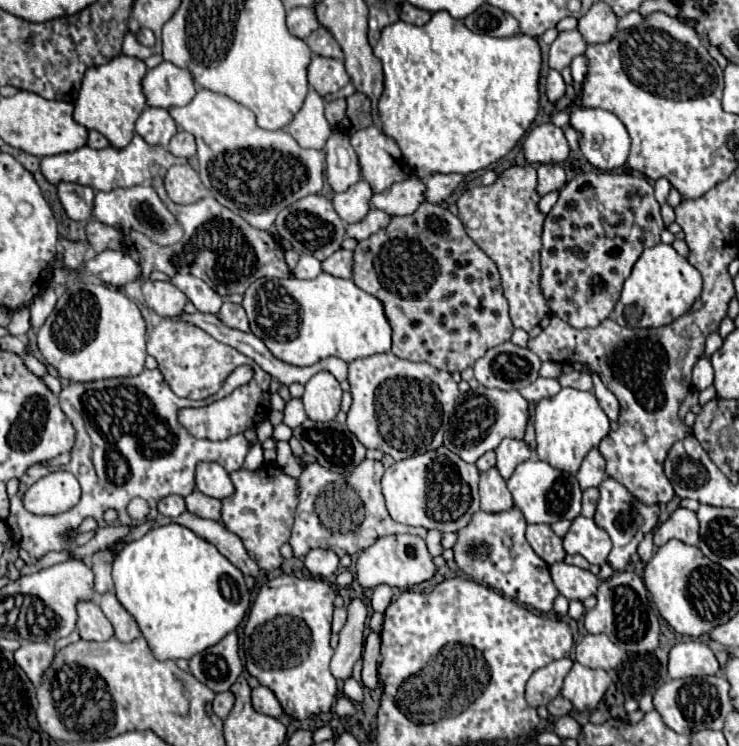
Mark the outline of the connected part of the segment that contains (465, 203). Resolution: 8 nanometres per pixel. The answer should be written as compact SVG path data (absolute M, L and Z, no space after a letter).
M531 164L509 166L491 186L469 188L457 198L457 216L465 232L497 264L513 326L525 332L549 316L543 294L539 292L539 248L545 214L537 210L539 194L535 192L535 180L535 168Z

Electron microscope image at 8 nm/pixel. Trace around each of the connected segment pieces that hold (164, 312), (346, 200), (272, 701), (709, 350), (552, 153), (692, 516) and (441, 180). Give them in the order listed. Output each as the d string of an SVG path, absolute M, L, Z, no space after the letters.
M145 280L143 294L147 306L153 308L159 316L177 316L179 312L183 312L183 306L187 302L187 296L171 282Z
M359 180L347 192L335 194L331 202L339 218L347 224L353 224L355 220L363 220L363 216L371 210L371 194L371 186L365 180Z
M257 686L253 690L253 708L261 714L267 714L267 716L273 716L273 718L279 718L283 714L283 708L279 704L279 700L275 698L275 694L265 688L265 686Z
M713 332L713 334L709 334L706 339L704 354L707 358L710 359L712 354L719 350L723 344L723 338L719 336L719 332Z
M545 122L527 134L523 142L523 152L527 162L531 164L563 162L569 156L569 144L561 128L551 122Z
M687 508L673 510L671 516L659 526L659 530L653 536L655 546L663 546L671 538L677 538L677 540L691 544L691 546L697 544L699 522L697 522L697 514L693 510L687 510Z
M433 174L427 182L425 182L425 192L423 198L439 204L443 202L459 184L463 182L461 174Z

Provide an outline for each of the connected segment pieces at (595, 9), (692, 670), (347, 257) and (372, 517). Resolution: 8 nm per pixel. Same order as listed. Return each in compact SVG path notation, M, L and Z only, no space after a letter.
M595 2L581 18L577 30L587 44L605 44L617 32L617 16L605 2Z
M701 640L679 642L669 652L671 678L707 676L707 674L715 674L717 670L719 670L719 664L715 654Z
M337 250L327 260L321 262L323 272L339 278L351 278L351 252L349 250Z
M365 460L351 476L335 476L335 472L317 466L315 462L307 464L299 476L297 514L303 514L303 518L295 522L289 538L295 558L303 560L303 556L313 548L331 548L337 556L353 556L369 548L379 536L407 532L403 524L391 520L385 508L381 494L383 472L385 468L379 460Z

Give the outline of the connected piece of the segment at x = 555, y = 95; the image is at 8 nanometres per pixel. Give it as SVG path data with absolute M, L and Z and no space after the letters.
M551 70L551 72L549 72L549 78L547 78L547 98L549 98L551 102L555 102L555 100L559 100L563 94L565 94L563 76L561 76L557 70Z

